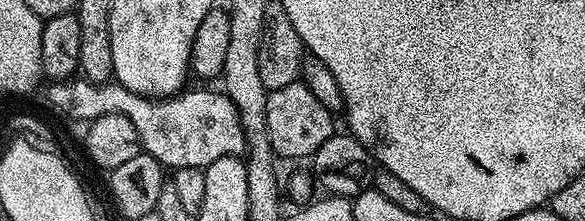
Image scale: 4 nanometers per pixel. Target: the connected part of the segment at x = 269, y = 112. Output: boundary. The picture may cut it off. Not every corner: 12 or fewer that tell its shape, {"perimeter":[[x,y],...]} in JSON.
{"perimeter":[[302,83],[268,92],[276,157],[310,158],[336,117]]}

